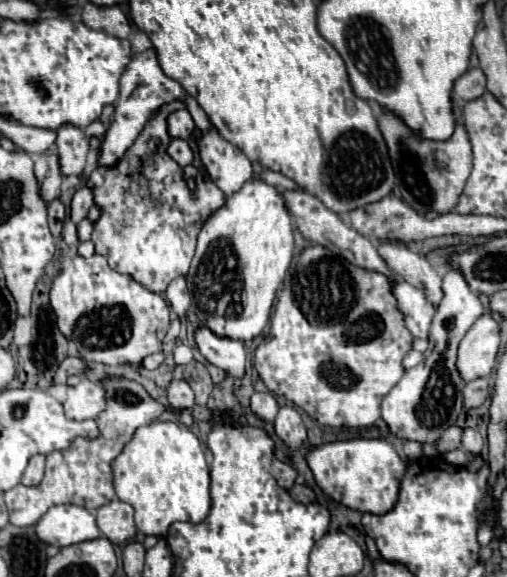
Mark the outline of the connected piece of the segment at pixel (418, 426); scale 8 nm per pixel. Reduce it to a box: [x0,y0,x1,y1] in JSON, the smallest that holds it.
[382,270,484,456]

